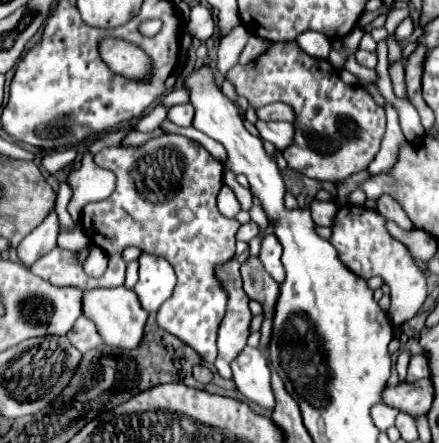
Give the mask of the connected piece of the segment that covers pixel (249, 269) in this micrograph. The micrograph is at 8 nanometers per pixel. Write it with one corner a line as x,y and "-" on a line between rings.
248,257
242,263
242,281
244,281
244,291
248,293
248,297
260,301
264,307
266,321
260,329
260,333
262,333
260,349
264,353
268,353
268,343
270,343
270,333
272,333
272,315
274,315
274,305
276,305
278,293
280,293
278,283
268,275
268,271
264,269
264,265
258,257

